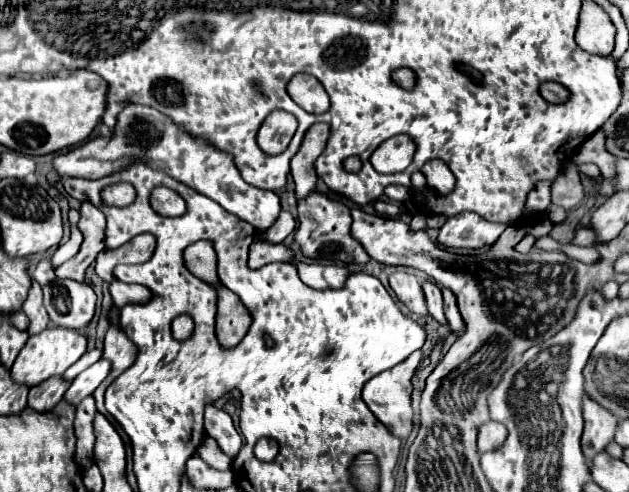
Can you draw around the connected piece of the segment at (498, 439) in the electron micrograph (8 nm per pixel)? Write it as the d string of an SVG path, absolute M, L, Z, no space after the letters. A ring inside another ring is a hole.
M485 422L485 424L481 424L479 426L479 436L477 436L479 454L499 448L505 438L507 438L507 430L505 430L503 424L499 424L499 422Z

